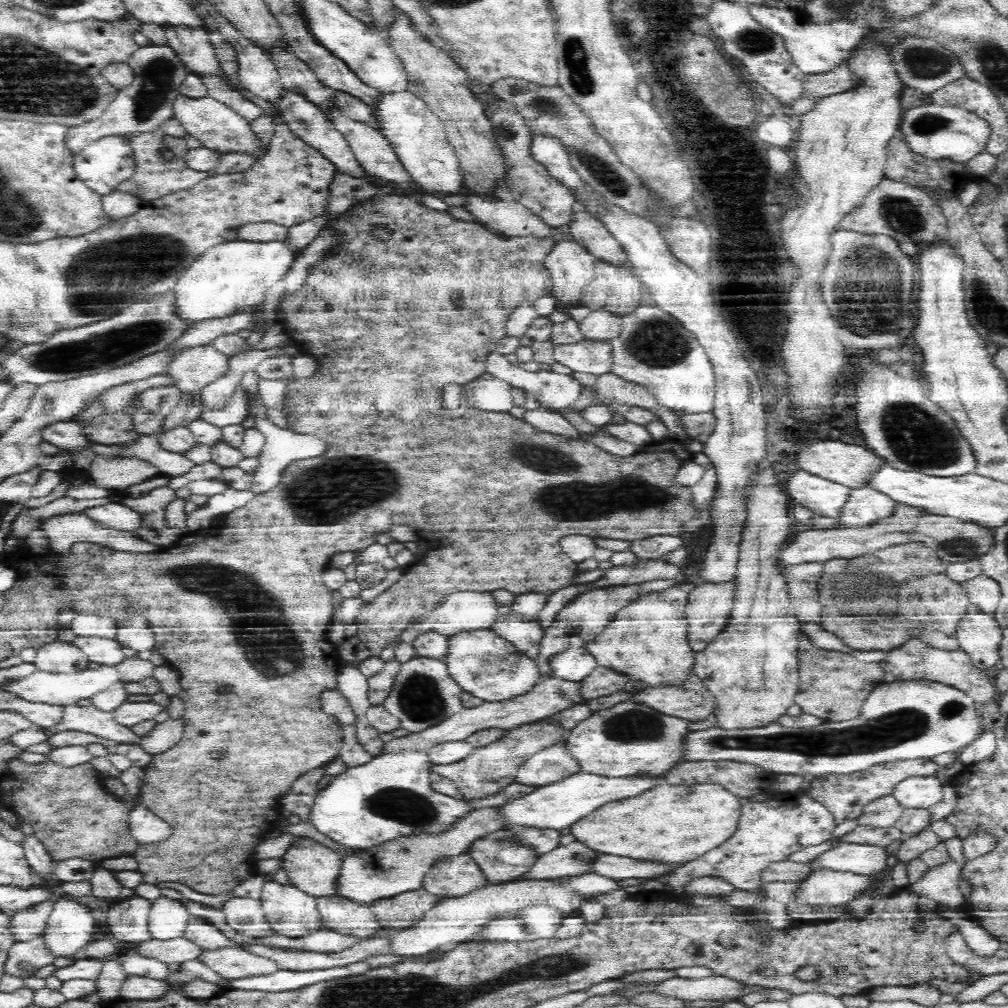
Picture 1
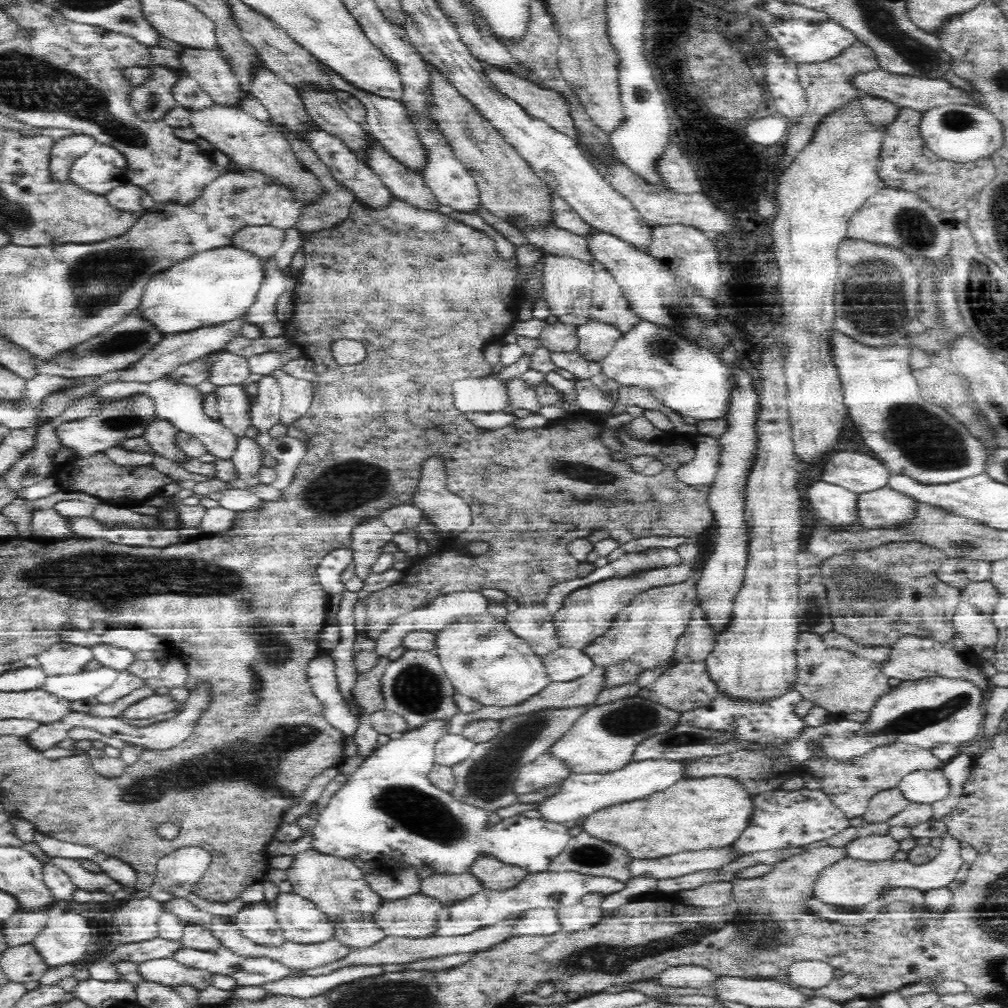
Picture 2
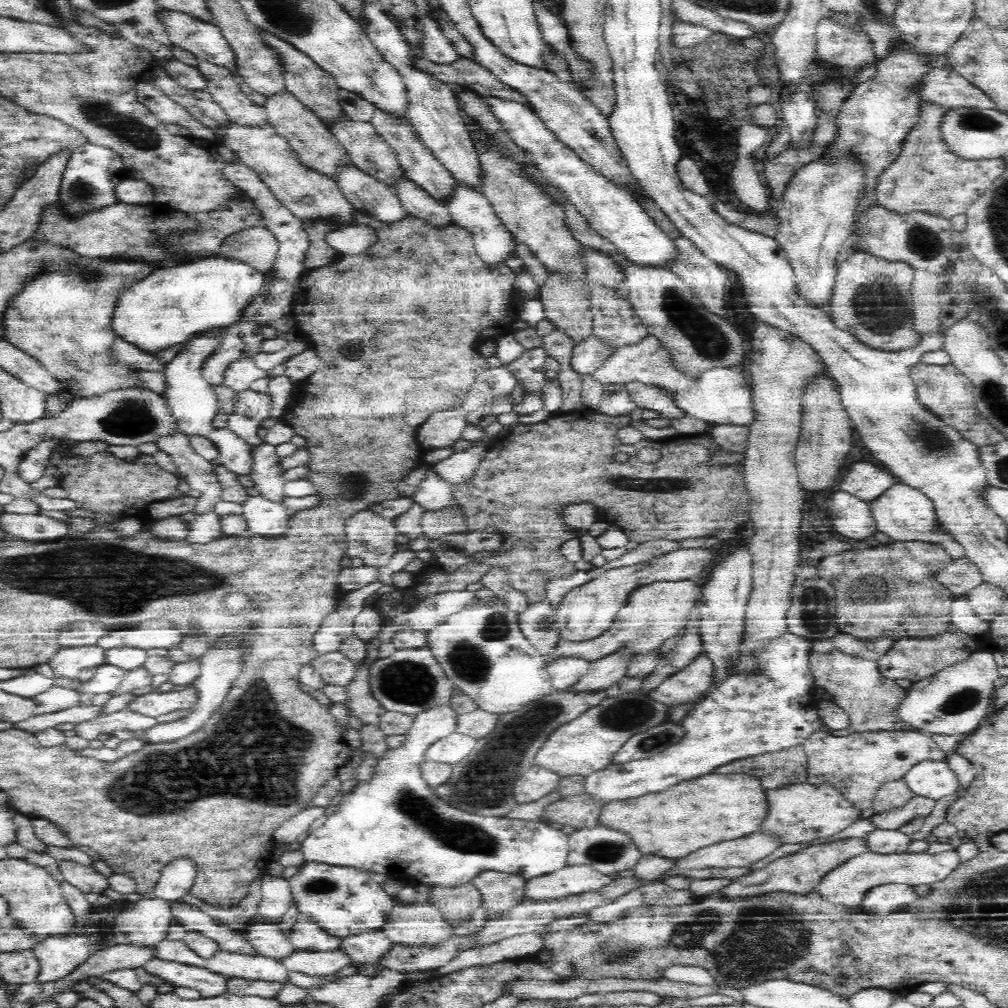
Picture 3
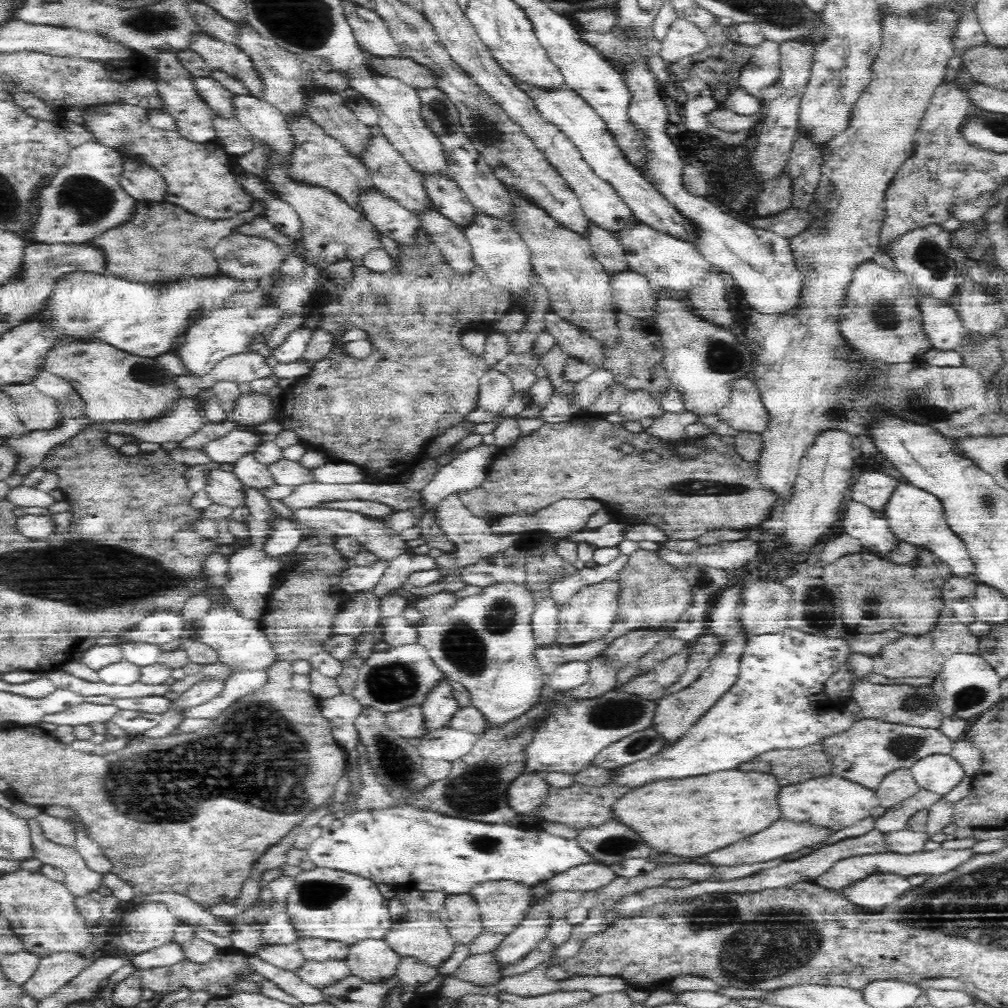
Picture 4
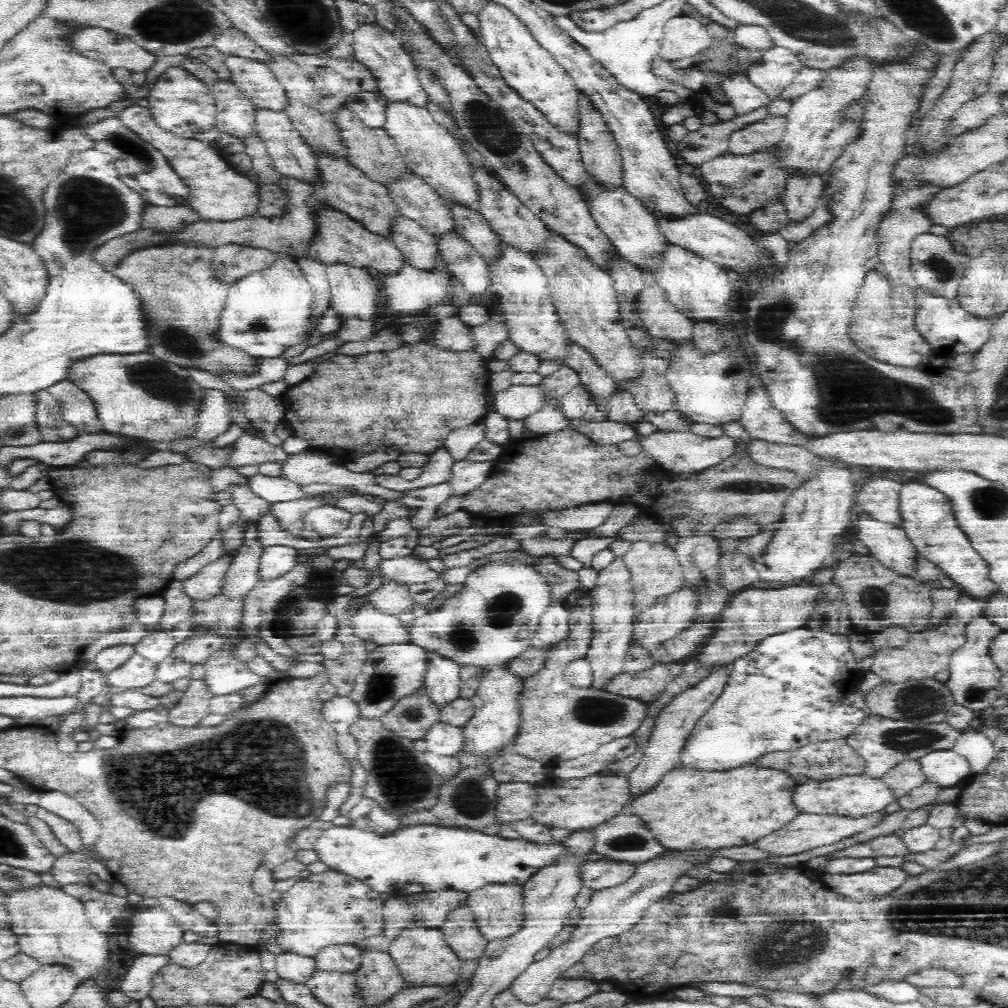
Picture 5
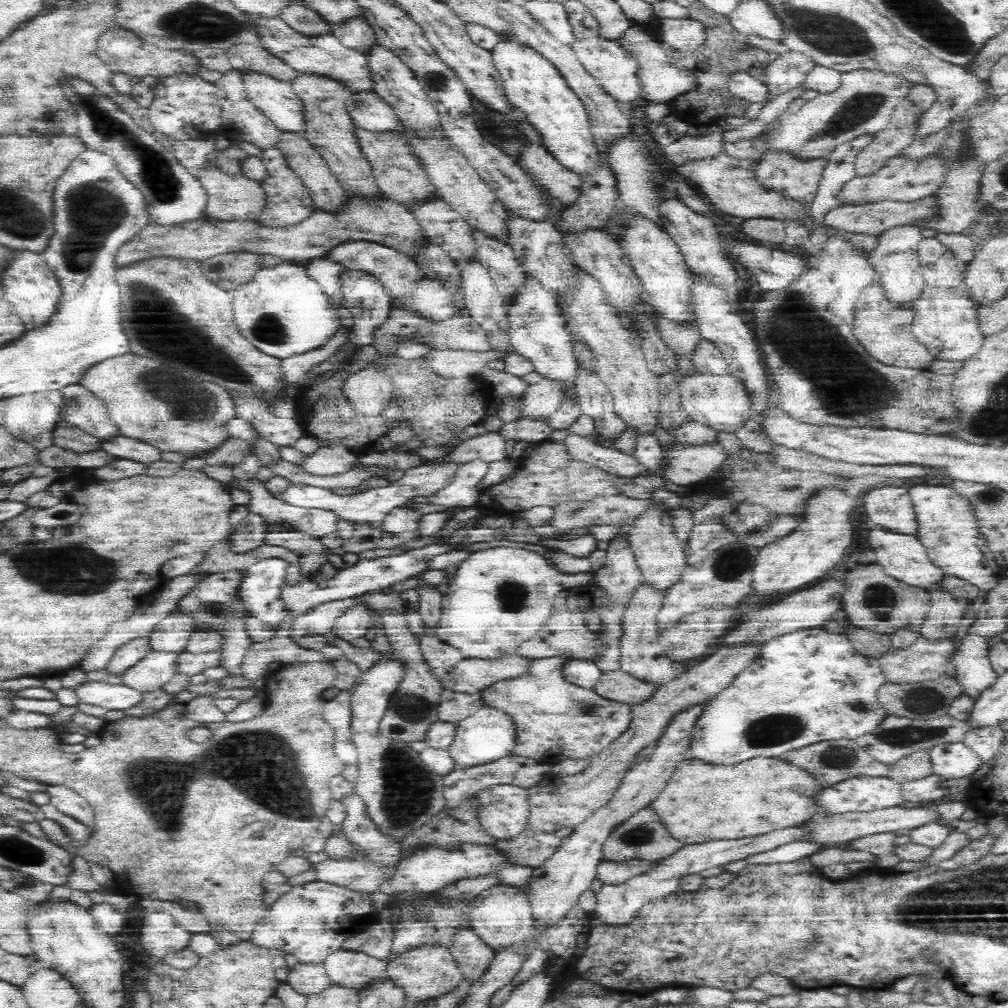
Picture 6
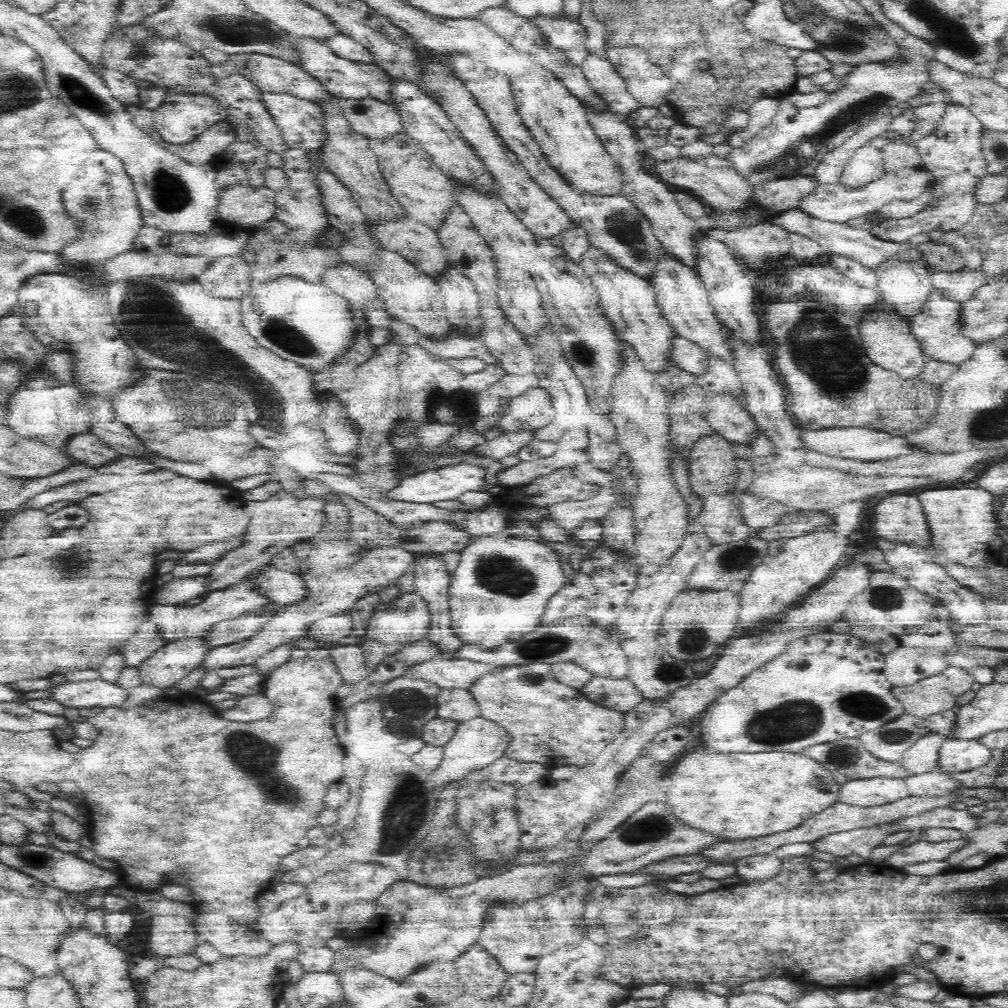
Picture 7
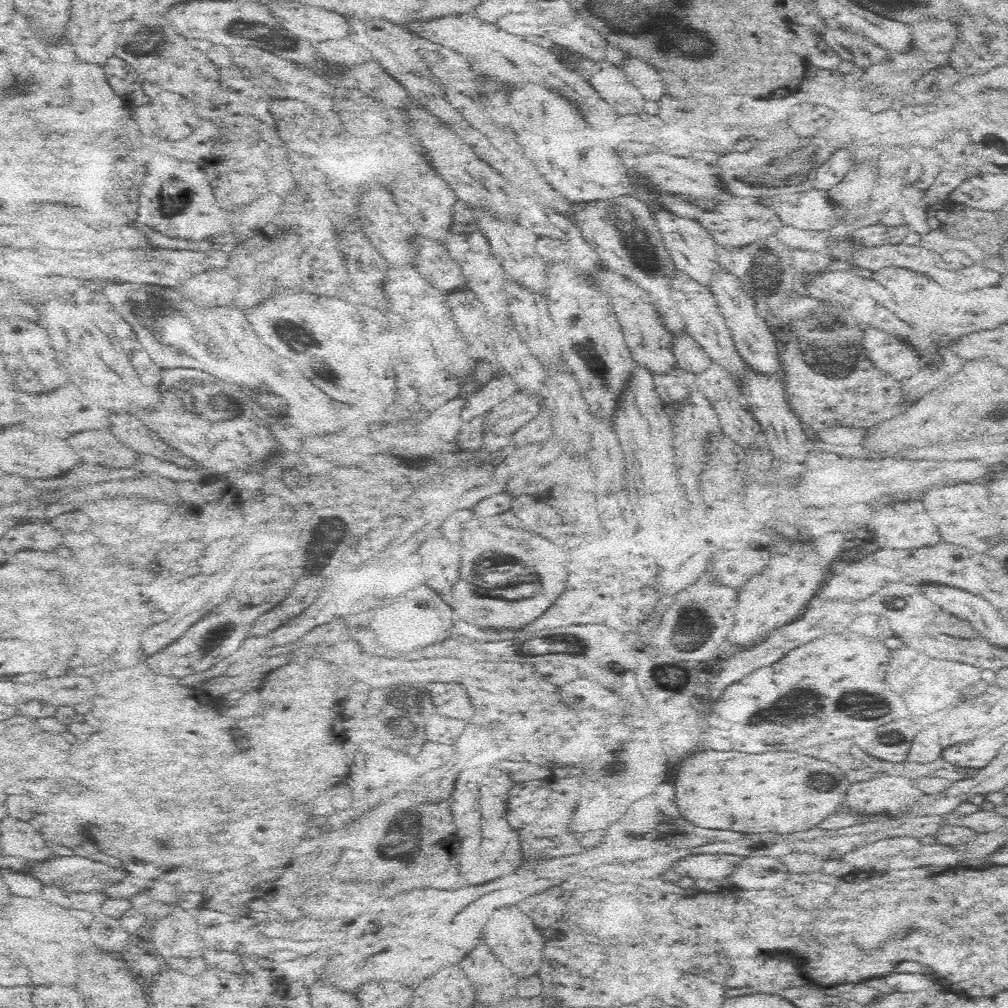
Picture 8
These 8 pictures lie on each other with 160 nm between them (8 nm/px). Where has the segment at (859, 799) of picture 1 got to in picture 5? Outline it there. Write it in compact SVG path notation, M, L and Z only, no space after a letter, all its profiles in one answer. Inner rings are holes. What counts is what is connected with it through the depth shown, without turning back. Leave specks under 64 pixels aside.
M872 715L866 723L859 726L850 736L848 744L868 761L870 777L882 778L894 766L907 759L922 759L926 754L936 750L953 749L955 742L960 738L963 730L957 730L942 722L926 722L922 718L902 718L901 721L884 716Z

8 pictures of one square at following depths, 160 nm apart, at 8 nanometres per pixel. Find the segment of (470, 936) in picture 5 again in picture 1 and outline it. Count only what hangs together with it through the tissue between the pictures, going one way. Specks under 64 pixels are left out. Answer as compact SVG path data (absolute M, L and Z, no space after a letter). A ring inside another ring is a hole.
M468 853L435 862L423 878L423 889L442 899L460 897L486 887L487 880Z

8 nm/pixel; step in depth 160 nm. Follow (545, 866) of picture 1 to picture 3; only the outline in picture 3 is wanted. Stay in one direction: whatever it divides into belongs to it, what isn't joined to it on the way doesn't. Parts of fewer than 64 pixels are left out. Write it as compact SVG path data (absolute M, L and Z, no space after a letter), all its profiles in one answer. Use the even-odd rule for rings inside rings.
M599 825L592 828L577 829L569 835L571 853L569 864L586 864L604 874L612 875L617 871L634 868L644 853L634 844L632 837L624 830Z

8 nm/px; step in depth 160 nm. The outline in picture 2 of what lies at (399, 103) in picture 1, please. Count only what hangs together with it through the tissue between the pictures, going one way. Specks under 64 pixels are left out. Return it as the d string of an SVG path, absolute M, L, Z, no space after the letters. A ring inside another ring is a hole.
M412 119L417 127L422 142L429 148L429 161L425 171L421 174L428 187L438 197L442 207L454 211L454 213L464 213L477 215L476 212L483 207L479 187L471 175L470 171L455 157L453 150L446 145L442 135L438 131L426 129L428 123Z

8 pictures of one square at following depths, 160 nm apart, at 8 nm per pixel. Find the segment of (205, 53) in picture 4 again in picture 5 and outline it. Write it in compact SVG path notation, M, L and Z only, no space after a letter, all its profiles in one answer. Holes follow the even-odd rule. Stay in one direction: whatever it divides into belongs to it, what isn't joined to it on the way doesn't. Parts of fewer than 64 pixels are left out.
M228 57L227 65L231 72L230 80L258 109L287 114L289 96L270 66L236 57Z

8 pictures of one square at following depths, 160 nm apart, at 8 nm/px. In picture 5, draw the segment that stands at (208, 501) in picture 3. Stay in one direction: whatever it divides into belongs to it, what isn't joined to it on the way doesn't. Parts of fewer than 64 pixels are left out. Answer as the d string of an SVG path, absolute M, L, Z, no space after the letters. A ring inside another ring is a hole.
M233 486L228 490L233 495L233 504L240 509L240 525L246 528L254 526L257 530L259 522L271 513L272 503L254 494L248 487Z

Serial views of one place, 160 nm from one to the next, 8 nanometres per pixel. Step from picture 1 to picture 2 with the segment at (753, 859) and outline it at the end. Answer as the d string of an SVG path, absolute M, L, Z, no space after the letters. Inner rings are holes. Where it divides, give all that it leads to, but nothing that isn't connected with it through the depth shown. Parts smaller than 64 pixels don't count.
M801 787L799 790L777 789L761 793L754 798L756 814L748 830L734 842L742 852L758 852L776 848L802 847L803 845L832 837L850 827L850 817L832 802L830 795L822 790L809 790ZM551 868L544 872L527 873L526 878L519 886L504 892L489 892L482 890L480 894L454 903L450 908L440 911L440 920L437 924L437 932L442 936L460 936L470 934L482 926L494 924L504 918L521 914L532 909L560 909L562 907L575 906L580 903L582 896L592 893L601 893L606 896L623 890L625 882L617 878L607 876L596 876L595 874L584 874L578 871L556 872Z

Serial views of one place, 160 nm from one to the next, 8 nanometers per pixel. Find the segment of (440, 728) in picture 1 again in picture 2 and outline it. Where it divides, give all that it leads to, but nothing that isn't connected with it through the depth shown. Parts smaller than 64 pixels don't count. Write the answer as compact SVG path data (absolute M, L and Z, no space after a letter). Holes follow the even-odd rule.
M594 664L592 670L588 674L576 678L576 680L571 680L570 682L555 682L550 683L546 689L544 689L540 694L537 694L535 697L532 697L530 700L527 700L525 703L519 704L518 706L513 707L482 707L478 710L477 713L472 714L462 714L458 713L451 717L451 730L452 734L461 734L462 726L470 720L470 718L506 718L506 716L512 716L512 714L520 714L520 712L532 712L532 710L540 710L540 708L550 708L553 706L559 706L560 708L568 706L580 706L582 704L591 704L595 702L598 698L598 695L602 690L607 687L607 674L609 671L609 666L600 666Z

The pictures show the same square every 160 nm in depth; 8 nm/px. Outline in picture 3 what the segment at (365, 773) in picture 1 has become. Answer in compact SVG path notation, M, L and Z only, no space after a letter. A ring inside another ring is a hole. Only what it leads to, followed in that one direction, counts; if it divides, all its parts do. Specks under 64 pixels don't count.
M450 703L436 704L416 714L412 728L405 734L405 744L396 749L389 749L379 759L374 780L370 784L359 784L347 794L338 810L327 818L326 823L309 833L308 838L300 844L307 862L352 867L374 874L402 871L408 873L412 883L432 889L460 888L488 871L512 874L530 880L555 873L568 866L571 843L569 836L557 826L507 817L477 816L437 799L420 777L419 765L424 761L423 755L428 746L455 732L456 724L457 712Z

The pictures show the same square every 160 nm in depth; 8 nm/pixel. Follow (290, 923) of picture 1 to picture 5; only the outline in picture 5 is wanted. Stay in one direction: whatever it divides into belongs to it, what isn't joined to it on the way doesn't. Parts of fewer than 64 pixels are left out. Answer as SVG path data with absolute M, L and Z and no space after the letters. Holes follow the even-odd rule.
M336 945L320 951L316 962L320 971L350 976L363 965L363 950L356 945Z

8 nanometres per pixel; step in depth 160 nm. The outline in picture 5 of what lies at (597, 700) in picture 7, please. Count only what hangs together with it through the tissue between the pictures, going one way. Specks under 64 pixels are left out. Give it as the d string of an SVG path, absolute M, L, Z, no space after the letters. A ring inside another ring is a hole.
M661 663L639 673L620 673L602 686L604 691L618 696L632 698L643 703L656 700L669 682L682 672L678 663Z

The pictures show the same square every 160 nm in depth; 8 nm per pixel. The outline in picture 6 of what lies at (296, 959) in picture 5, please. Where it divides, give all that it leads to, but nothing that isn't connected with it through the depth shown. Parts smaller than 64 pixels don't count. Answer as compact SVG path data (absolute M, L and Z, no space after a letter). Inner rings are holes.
M297 964L289 970L288 984L300 995L308 998L326 990L333 984L322 964Z

